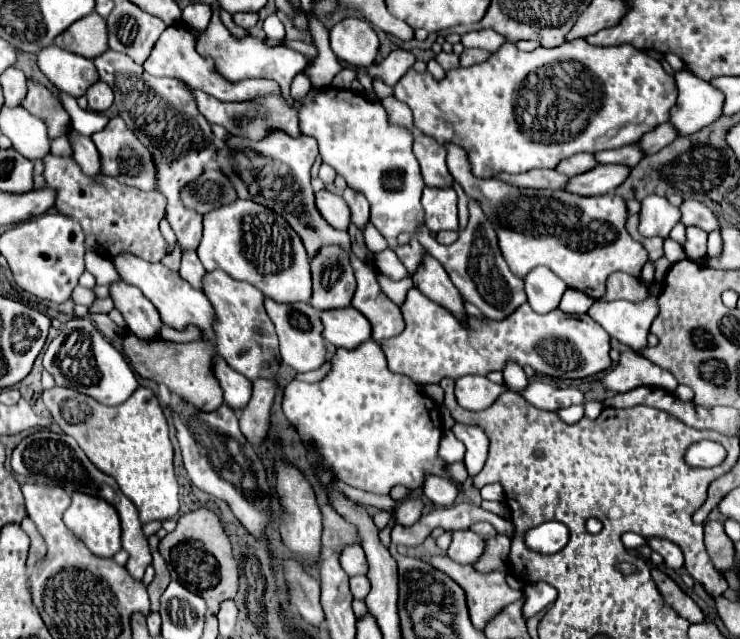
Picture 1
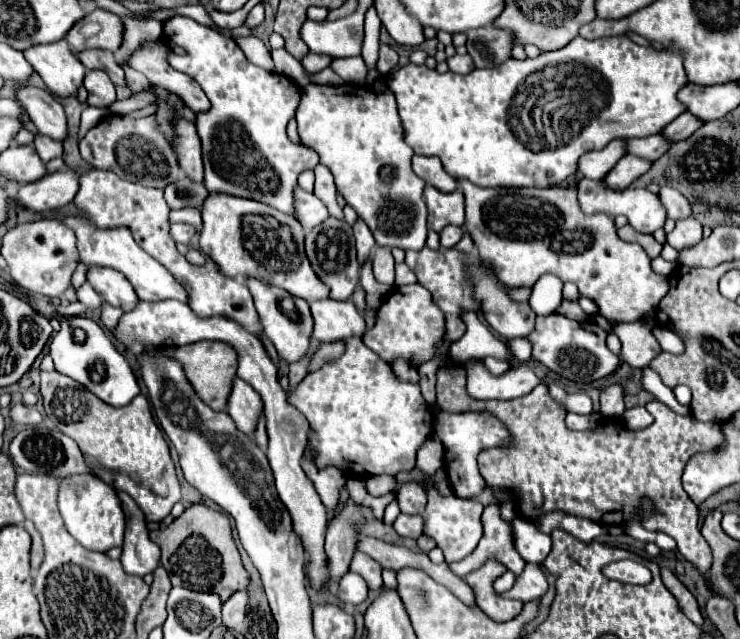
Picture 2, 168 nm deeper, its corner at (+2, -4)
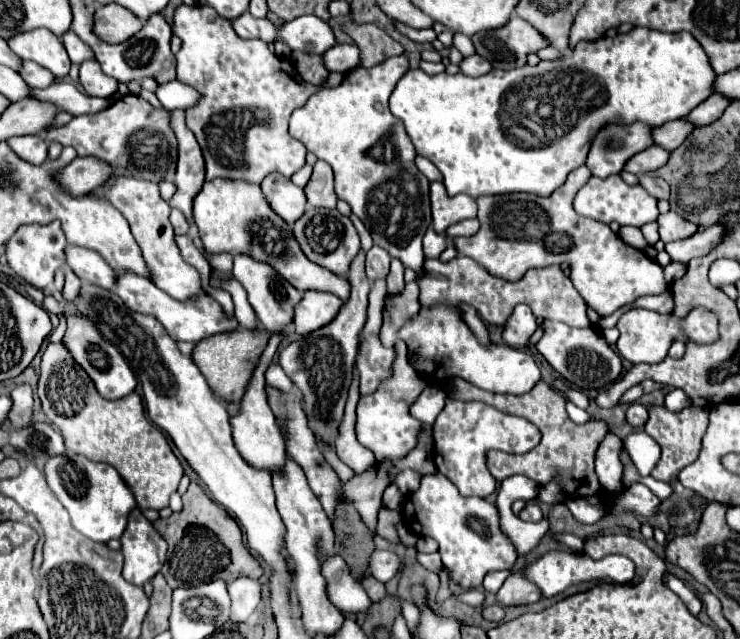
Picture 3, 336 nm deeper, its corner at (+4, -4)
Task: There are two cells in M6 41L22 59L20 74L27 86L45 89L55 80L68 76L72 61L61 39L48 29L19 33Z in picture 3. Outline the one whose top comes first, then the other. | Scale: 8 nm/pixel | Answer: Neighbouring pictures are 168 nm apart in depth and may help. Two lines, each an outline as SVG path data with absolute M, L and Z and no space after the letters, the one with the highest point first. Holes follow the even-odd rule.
M45 28L8 37L7 45L22 60L35 62L53 73L56 79L68 76L70 57L57 35Z
M22 60L20 68L21 77L23 77L27 86L31 86L37 89L45 89L50 87L56 79L51 71L45 69L41 65Z

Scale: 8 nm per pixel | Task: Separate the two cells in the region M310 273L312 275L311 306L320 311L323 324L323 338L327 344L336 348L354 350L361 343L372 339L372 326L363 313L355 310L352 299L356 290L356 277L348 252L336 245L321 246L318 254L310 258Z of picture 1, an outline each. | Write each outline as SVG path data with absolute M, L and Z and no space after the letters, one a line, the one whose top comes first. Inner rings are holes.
M336 245L321 246L310 258L311 306L316 311L342 310L352 306L356 277L348 252Z
M353 306L320 311L320 319L325 342L332 343L336 348L354 350L361 343L372 339L371 323Z

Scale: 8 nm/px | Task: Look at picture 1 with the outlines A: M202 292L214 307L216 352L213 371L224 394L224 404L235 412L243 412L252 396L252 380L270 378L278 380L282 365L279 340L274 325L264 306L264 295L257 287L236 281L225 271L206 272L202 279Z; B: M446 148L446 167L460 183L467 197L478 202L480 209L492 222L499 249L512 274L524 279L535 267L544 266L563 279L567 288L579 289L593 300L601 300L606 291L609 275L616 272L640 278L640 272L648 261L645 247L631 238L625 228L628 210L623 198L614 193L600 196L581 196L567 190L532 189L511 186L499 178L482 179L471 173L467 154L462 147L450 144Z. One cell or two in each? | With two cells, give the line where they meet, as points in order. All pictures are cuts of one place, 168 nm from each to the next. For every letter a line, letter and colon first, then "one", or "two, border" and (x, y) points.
A: two, border (218, 356), (235, 369), (251, 380)
B: one

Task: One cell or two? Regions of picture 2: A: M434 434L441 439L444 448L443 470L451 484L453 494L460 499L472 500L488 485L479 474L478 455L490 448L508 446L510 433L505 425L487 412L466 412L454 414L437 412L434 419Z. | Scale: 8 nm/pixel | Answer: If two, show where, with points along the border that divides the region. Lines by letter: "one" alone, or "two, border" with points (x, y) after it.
A: one

